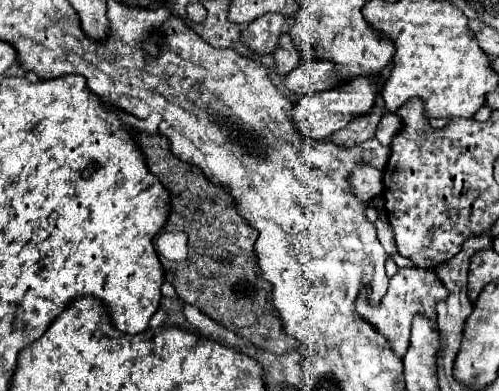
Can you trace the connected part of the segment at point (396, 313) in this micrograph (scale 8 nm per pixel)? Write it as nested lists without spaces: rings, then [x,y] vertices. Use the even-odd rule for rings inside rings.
[[[399,268],[397,274],[391,278],[389,290],[385,294],[385,298],[381,300],[379,306],[369,306],[367,296],[361,294],[361,298],[357,300],[357,314],[371,324],[389,344],[389,348],[403,358],[407,348],[409,348],[409,332],[411,332],[411,320],[413,316],[421,314],[425,318],[431,320],[431,326],[435,328],[435,318],[437,318],[437,302],[447,298],[447,290],[443,288],[443,282],[437,278],[435,270],[425,270],[425,268]]]

